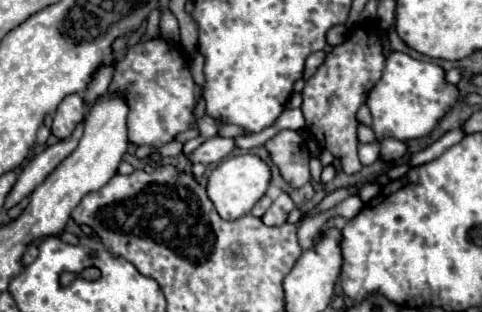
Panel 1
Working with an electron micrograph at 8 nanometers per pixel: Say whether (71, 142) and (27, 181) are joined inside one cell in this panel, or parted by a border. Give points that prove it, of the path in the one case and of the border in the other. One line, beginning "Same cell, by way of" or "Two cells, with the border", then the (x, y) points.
Same cell, by way of (34, 169)

